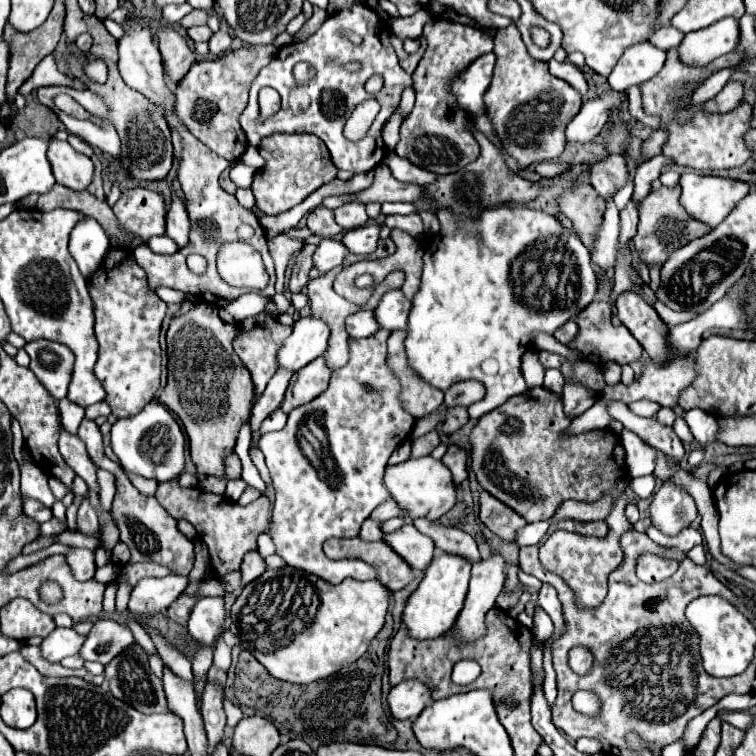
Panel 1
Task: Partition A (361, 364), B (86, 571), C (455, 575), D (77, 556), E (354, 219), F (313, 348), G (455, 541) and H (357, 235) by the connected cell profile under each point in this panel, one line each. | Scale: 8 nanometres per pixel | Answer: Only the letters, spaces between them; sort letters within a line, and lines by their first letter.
A
B D
C
E
F
G
H

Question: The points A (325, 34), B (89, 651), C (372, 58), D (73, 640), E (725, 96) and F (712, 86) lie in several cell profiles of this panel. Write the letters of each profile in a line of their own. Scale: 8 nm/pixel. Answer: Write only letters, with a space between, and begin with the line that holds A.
A C
B
D
E
F

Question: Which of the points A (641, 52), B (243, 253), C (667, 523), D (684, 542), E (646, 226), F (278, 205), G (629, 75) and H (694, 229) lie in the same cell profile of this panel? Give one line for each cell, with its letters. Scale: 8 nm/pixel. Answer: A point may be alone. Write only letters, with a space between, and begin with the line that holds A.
A G
B
C
D
E H
F

